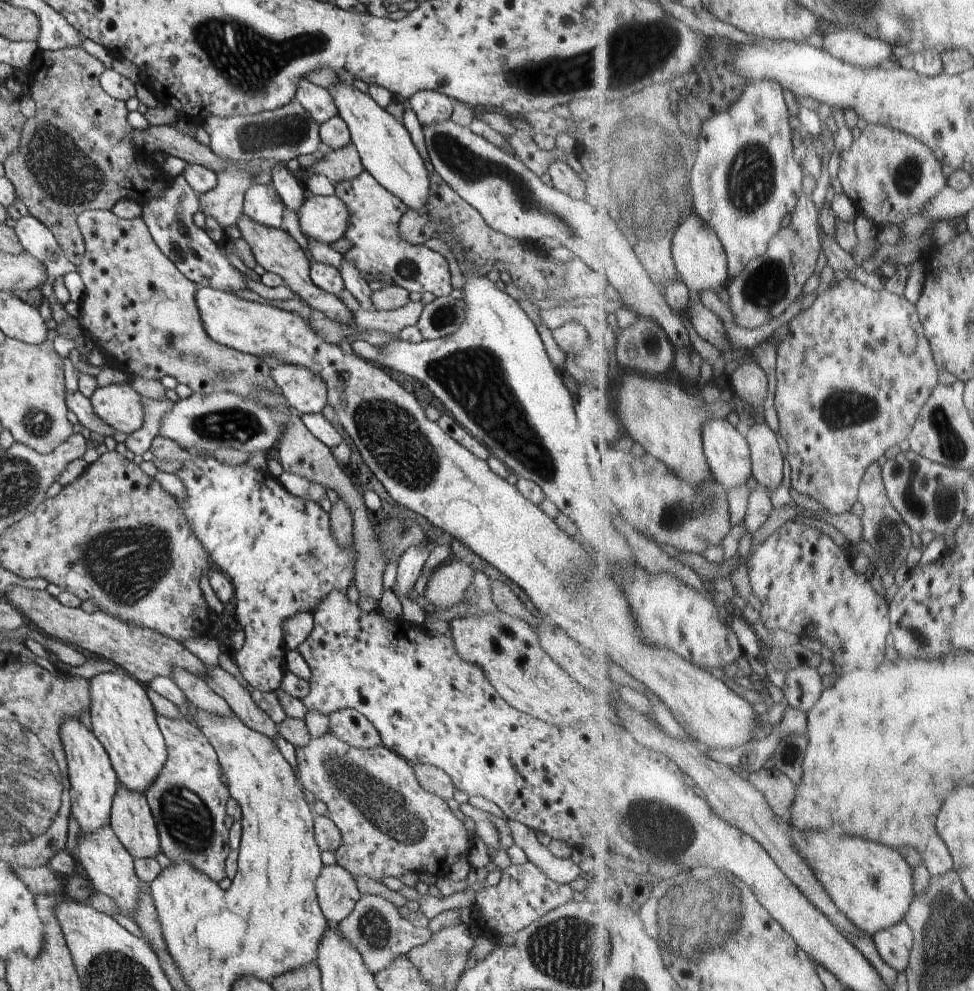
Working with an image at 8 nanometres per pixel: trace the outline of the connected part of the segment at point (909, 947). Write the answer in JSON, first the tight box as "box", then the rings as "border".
{"box":[875,921,917,971],"border":[[[902,921],[875,934],[875,942],[884,959],[898,971],[910,969],[917,935],[914,928]]]}

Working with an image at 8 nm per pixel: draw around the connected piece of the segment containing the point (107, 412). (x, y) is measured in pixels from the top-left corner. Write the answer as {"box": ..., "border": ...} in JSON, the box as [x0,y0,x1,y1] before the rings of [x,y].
{"box":[89,382,143,435],"border":[[[130,382],[98,387],[89,400],[94,413],[112,430],[130,435],[142,427],[143,400]]]}

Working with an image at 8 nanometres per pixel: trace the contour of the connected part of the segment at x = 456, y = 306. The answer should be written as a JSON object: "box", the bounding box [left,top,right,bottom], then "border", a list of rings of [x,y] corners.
{"box":[416,296,465,339],"border":[[[452,296],[437,297],[426,305],[416,327],[424,339],[438,339],[458,330],[465,320],[465,303]]]}

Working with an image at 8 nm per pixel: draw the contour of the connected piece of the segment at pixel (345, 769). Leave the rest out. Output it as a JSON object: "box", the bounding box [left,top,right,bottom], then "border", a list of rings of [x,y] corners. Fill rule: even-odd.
{"box":[295,733,472,883],"border":[[[329,733],[321,738],[311,738],[308,745],[295,749],[298,782],[306,792],[314,794],[316,801],[322,801],[328,807],[328,817],[338,828],[342,842],[334,852],[336,864],[352,876],[365,875],[379,883],[386,875],[400,876],[407,871],[445,877],[452,864],[468,858],[472,839],[463,822],[442,798],[422,789],[413,766],[402,756],[382,744],[372,749],[353,748]]]}

